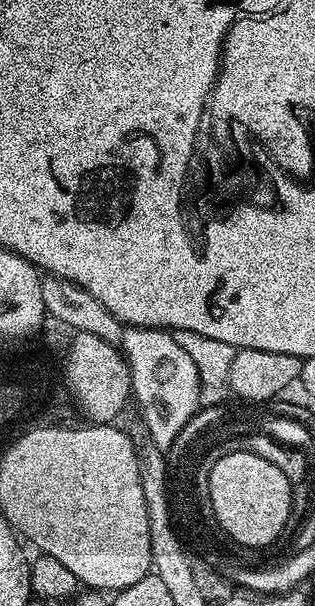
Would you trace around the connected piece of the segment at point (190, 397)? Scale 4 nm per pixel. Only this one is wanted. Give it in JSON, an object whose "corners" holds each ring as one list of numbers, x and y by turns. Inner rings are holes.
{"corners":[[123,328,120,348,130,365,132,397,135,402,138,400,144,431,154,446,169,450,181,429,200,409,198,400,204,393,204,386,198,379,196,366,191,356,176,343,173,332,164,329]]}

